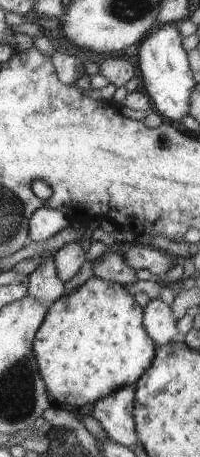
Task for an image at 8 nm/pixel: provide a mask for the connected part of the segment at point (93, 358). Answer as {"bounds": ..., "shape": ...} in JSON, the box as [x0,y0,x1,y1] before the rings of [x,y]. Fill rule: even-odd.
{"bounds":[33,276,157,407],"shape":[[[92,276],[84,285],[74,289],[68,295],[65,293],[57,301],[49,306],[46,318],[42,326],[36,333],[33,345],[33,355],[36,361],[38,374],[41,376],[42,382],[45,384],[46,390],[51,397],[52,402],[58,407],[84,407],[86,404],[96,404],[100,399],[121,390],[122,387],[134,386],[136,381],[150,368],[154,360],[157,348],[154,341],[148,336],[143,325],[143,308],[135,301],[127,289],[119,284],[105,281],[104,279]]]}

